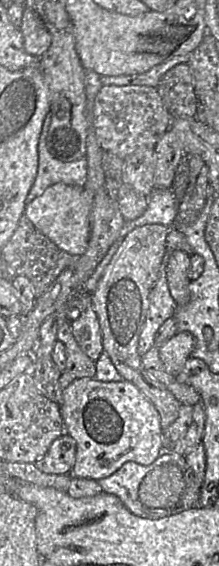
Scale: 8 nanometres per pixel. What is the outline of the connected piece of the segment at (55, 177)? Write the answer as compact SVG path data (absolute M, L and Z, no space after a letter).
M42 130L39 141L38 170L35 181L27 195L27 202L40 196L49 186L65 183L73 186L85 186L88 175L86 157L72 162L61 162L52 159L46 150L46 131Z

